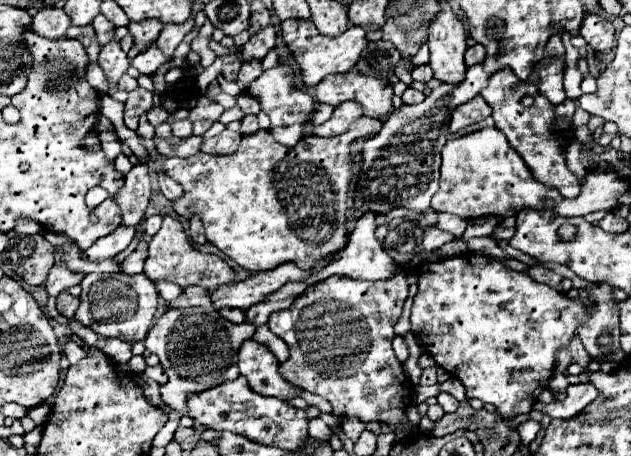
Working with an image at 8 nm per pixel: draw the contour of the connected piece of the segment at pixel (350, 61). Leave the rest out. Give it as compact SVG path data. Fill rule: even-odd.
M290 18L290 20L282 22L282 36L284 36L284 42L288 44L290 52L296 56L296 60L300 64L306 86L316 86L328 74L348 72L350 68L354 68L362 50L368 46L366 30L360 26L354 26L354 24L344 34L330 38L330 36L320 36L320 32L316 32L316 26L312 24L312 20Z

